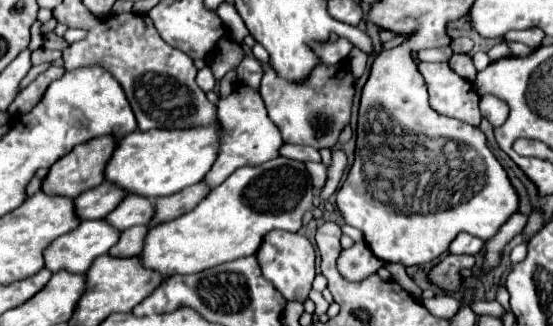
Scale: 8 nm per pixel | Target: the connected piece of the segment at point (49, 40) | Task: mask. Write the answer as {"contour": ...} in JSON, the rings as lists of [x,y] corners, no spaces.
{"contour":[[[54,32],[47,33],[43,36],[43,47],[51,50],[64,50],[68,47],[68,43],[64,38],[59,37]]]}

